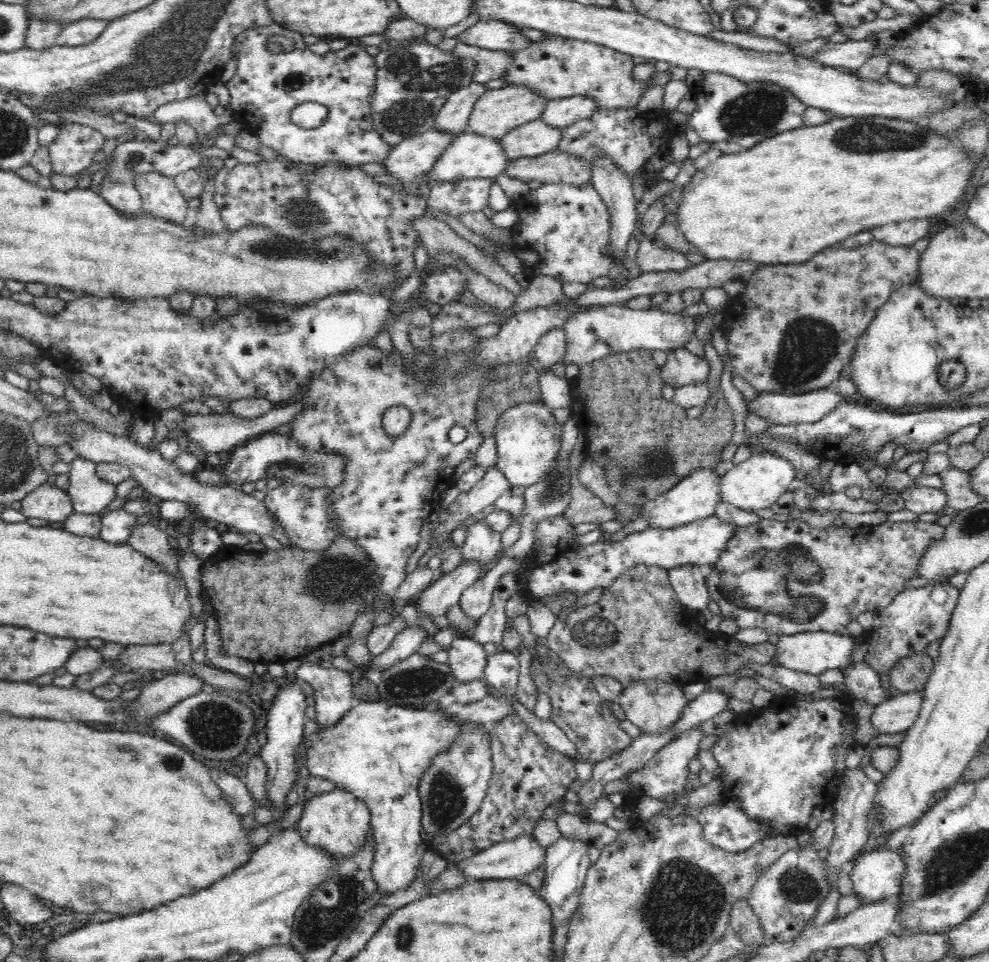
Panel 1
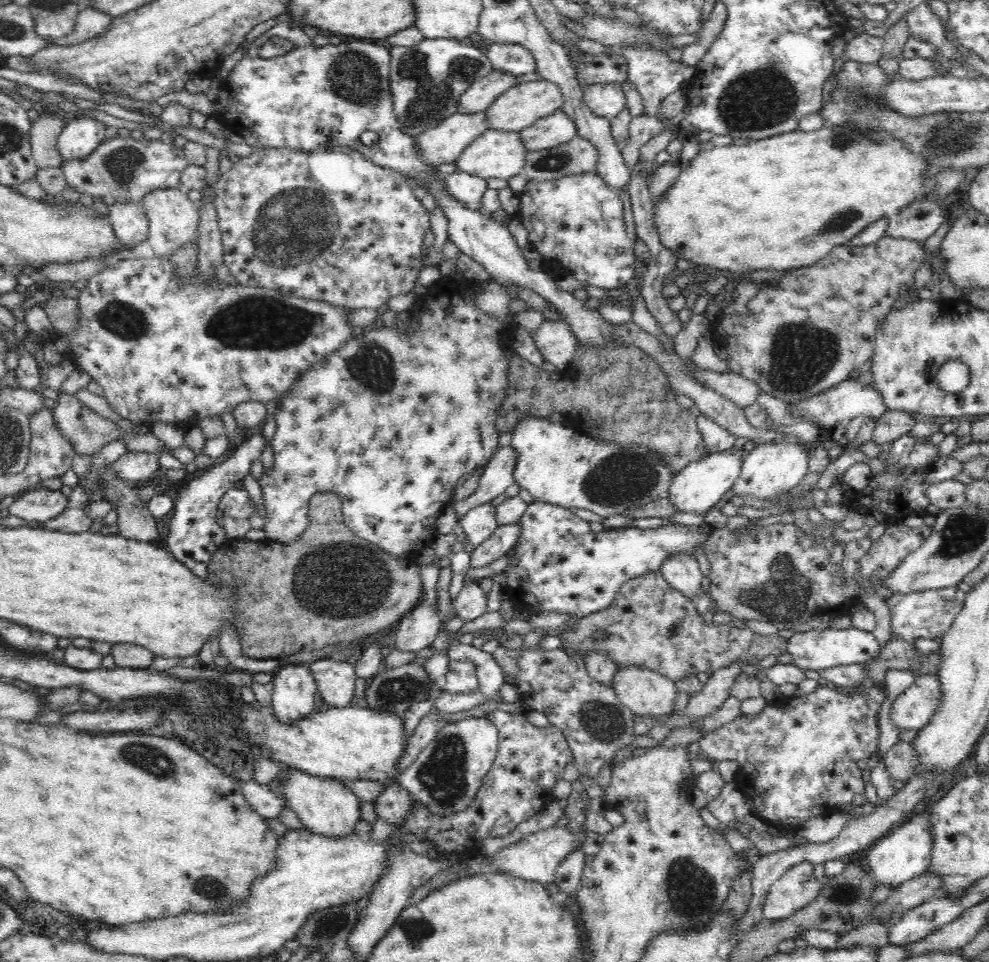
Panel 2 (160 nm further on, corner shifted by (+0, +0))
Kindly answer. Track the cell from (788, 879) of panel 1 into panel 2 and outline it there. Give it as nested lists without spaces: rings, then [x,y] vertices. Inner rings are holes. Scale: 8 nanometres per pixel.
[[[808,862],[790,867],[772,884],[763,906],[763,918],[782,920],[814,901],[821,884],[813,876],[813,865]]]

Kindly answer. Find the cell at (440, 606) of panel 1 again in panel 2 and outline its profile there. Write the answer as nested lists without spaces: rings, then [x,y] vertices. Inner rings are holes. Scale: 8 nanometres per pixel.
[[[516,520],[512,524],[498,524],[490,536],[471,552],[471,566],[480,568],[504,556],[514,544],[517,544],[522,531],[521,520]]]

